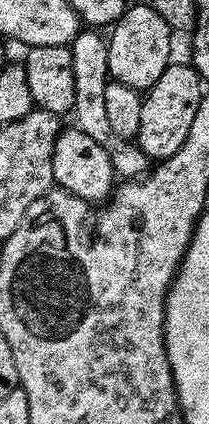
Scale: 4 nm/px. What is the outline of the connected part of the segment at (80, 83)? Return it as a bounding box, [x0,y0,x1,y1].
[71,28,151,180]

